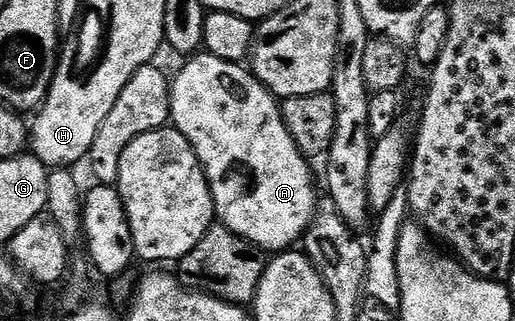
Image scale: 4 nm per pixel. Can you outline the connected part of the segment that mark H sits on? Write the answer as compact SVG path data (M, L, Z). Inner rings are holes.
M56 70L48 96L35 111L36 119L30 122L30 150L36 159L49 168L72 168L75 162L83 158L85 161L91 155L98 128L102 128L106 116L110 116L110 108L118 100L116 86L126 88L125 82L120 82L120 70L100 70L92 78L92 86L68 82L68 70ZM68 90L72 90L72 98L68 98Z

